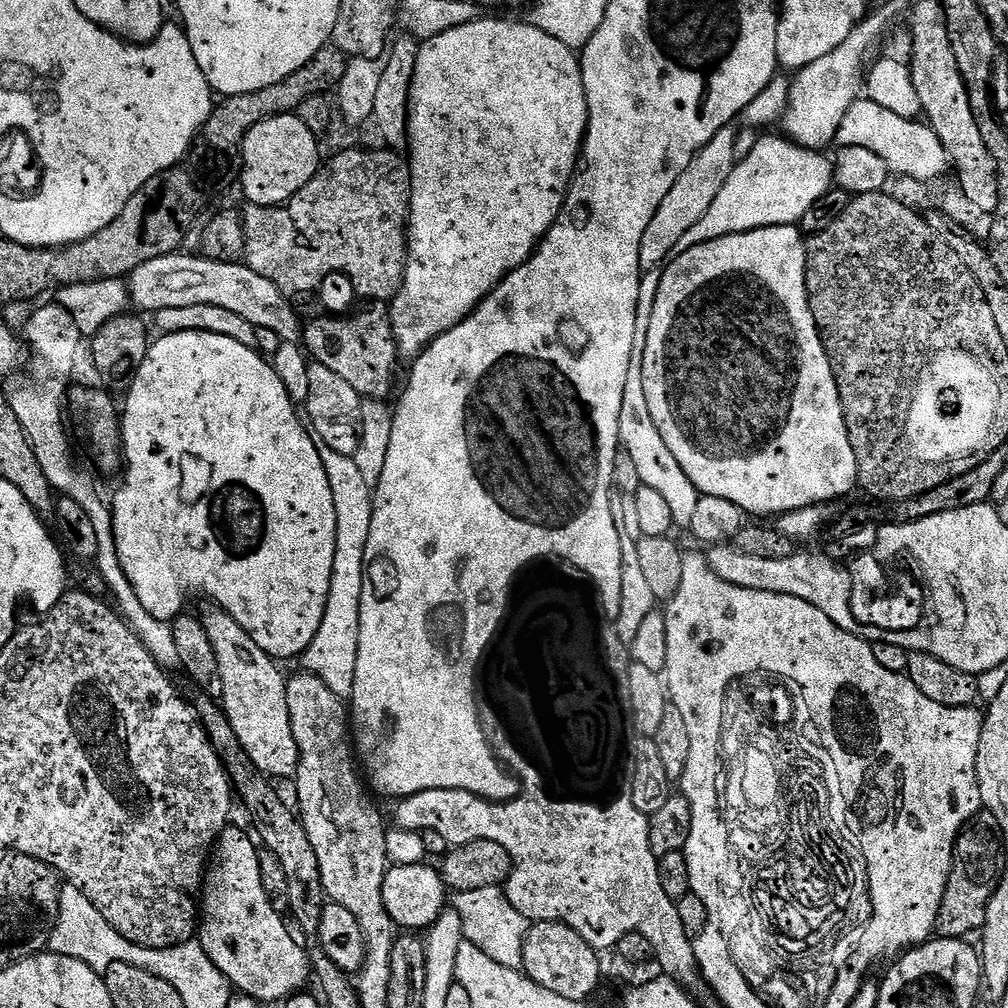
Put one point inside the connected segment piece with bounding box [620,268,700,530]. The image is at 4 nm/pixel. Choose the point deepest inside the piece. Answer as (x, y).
(658, 469)

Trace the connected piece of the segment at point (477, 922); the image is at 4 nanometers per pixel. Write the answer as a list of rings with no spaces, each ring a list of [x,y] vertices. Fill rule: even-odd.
[[[503,887],[466,890],[455,893],[454,907],[462,918],[462,930],[467,943],[478,946],[482,954],[490,954],[502,966],[520,968],[524,963],[524,939],[528,937],[530,922],[508,900]]]

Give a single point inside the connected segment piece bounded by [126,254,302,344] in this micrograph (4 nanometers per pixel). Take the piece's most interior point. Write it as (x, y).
(171, 282)

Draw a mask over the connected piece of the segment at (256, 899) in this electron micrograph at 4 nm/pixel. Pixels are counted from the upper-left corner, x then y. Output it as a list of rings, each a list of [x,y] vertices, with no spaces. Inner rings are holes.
[[[229,826],[222,830],[222,834],[216,840],[216,846],[212,849],[212,855],[204,873],[198,939],[202,950],[206,950],[210,962],[214,962],[218,970],[222,970],[222,974],[237,993],[253,996],[257,1002],[264,1002],[264,1000],[283,1002],[307,985],[304,983],[310,980],[310,961],[305,945],[300,945],[292,937],[293,929],[291,927],[288,929],[284,925],[285,917],[276,912],[274,906],[270,906],[270,898],[266,898],[260,869],[261,849],[257,841],[251,835],[249,836],[242,829]]]

